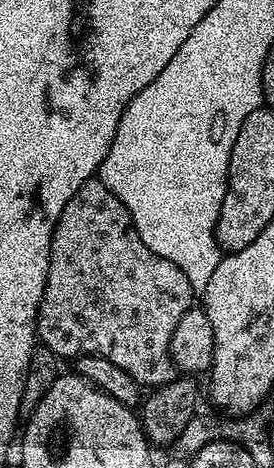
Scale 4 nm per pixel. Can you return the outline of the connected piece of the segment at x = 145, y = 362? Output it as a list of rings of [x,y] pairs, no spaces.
[[[94,178],[87,180],[83,186],[79,186],[79,190],[75,190],[75,194],[69,199],[67,206],[63,206],[63,214],[53,231],[49,273],[41,305],[37,311],[37,334],[40,343],[51,349],[59,358],[65,358],[65,356],[80,358],[84,355],[102,356],[115,362],[115,366],[119,366],[119,370],[127,370],[127,374],[131,374],[131,378],[137,385],[149,390],[156,390],[162,384],[171,382],[175,378],[173,359],[169,353],[171,334],[175,332],[175,326],[179,326],[179,318],[183,318],[183,314],[187,314],[187,310],[194,307],[193,296],[195,296],[195,290],[191,286],[191,282],[187,282],[187,274],[183,274],[183,270],[179,270],[179,266],[175,266],[175,262],[169,262],[167,258],[161,258],[159,254],[155,254],[151,250],[147,250],[147,246],[143,246],[143,238],[139,238],[127,206],[123,202],[119,202],[119,198],[115,198],[115,194],[111,194],[111,190],[107,190],[107,186],[101,179]]]

